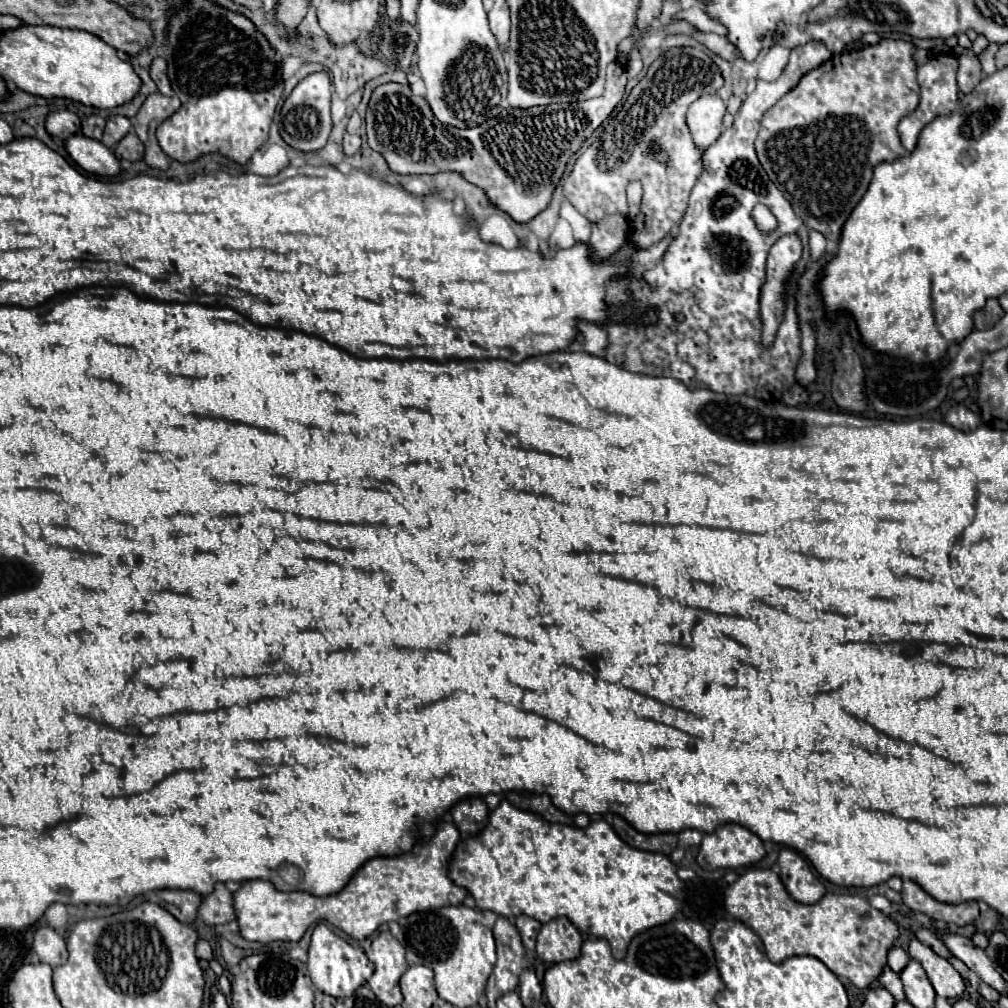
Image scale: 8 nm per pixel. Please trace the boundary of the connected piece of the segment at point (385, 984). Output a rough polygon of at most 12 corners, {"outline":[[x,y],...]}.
{"outline":[[381,931],[367,953],[369,989],[387,1007],[403,1001],[405,949]]}

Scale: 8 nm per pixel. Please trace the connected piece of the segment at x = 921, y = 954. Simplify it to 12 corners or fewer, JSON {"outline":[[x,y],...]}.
{"outline":[[913,939],[909,955],[939,997],[959,999],[963,977],[947,959]]}

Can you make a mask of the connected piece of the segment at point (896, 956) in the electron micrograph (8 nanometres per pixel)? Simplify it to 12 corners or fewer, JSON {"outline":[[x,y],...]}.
{"outline":[[893,945],[889,949],[887,965],[899,973],[909,955],[903,947]]}

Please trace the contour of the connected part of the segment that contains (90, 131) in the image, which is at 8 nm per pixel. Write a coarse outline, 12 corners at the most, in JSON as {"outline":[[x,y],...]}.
{"outline":[[89,115],[81,121],[85,137],[101,139],[105,119]]}

